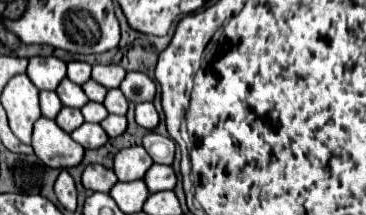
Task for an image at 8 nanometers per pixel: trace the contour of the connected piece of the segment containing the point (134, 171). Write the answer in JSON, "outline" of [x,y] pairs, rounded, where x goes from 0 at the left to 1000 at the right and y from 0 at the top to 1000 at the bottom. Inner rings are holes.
{"outline":[[[355,679],[333,688],[311,726],[311,809],[322,819],[328,847],[361,847],[377,828],[393,828],[399,791],[415,772],[415,735],[399,716],[388,679]]]}

